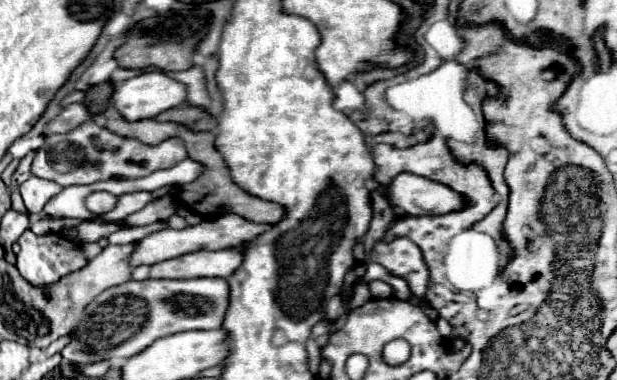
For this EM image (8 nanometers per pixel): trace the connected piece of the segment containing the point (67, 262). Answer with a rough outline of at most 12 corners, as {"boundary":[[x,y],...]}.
{"boundary":[[59,234],[19,238],[17,268],[47,286],[83,268],[83,248]]}

